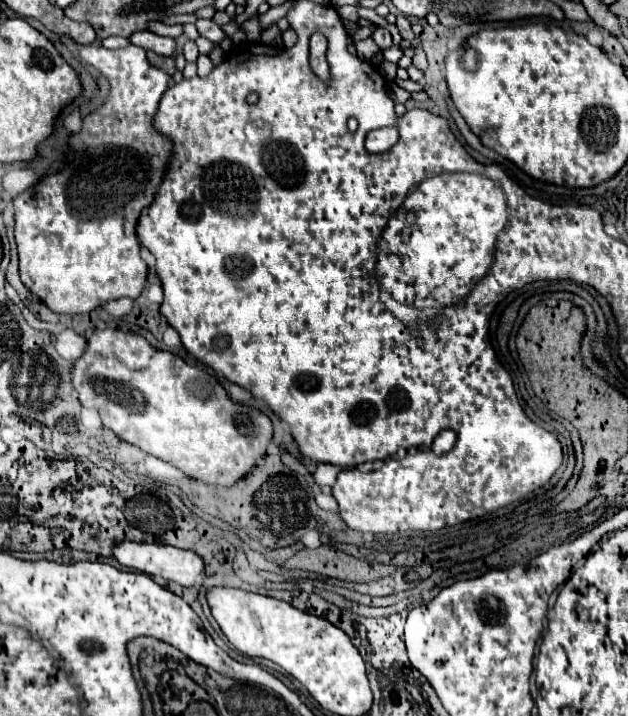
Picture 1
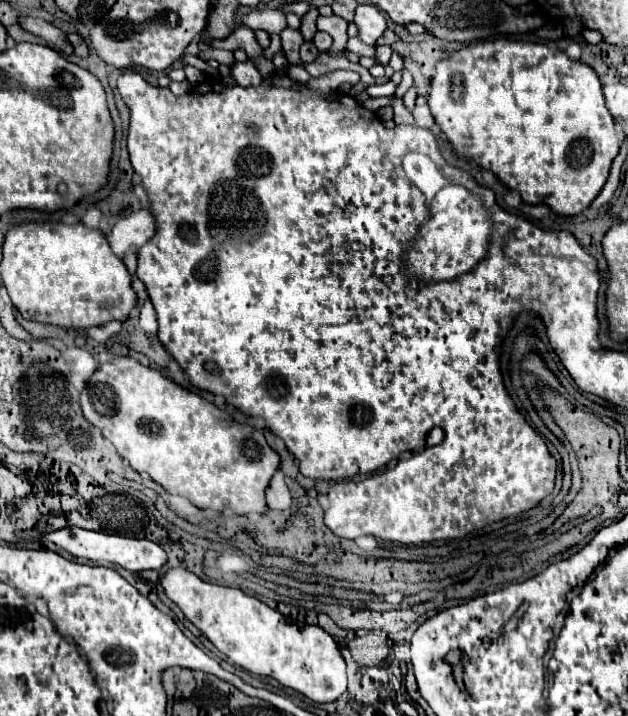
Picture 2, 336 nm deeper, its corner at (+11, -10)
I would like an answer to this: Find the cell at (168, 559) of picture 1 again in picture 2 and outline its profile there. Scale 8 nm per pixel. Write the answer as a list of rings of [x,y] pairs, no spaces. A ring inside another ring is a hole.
[[[66,527],[54,533],[46,535],[52,543],[56,543],[58,547],[62,547],[64,551],[68,551],[70,555],[78,557],[78,559],[88,559],[88,561],[106,561],[106,563],[114,563],[120,565],[128,571],[146,571],[146,569],[154,569],[158,571],[166,561],[166,551],[148,541],[148,539],[134,539],[134,537],[120,537],[120,535],[106,535],[102,531],[90,531],[86,529],[78,529],[78,527]]]

